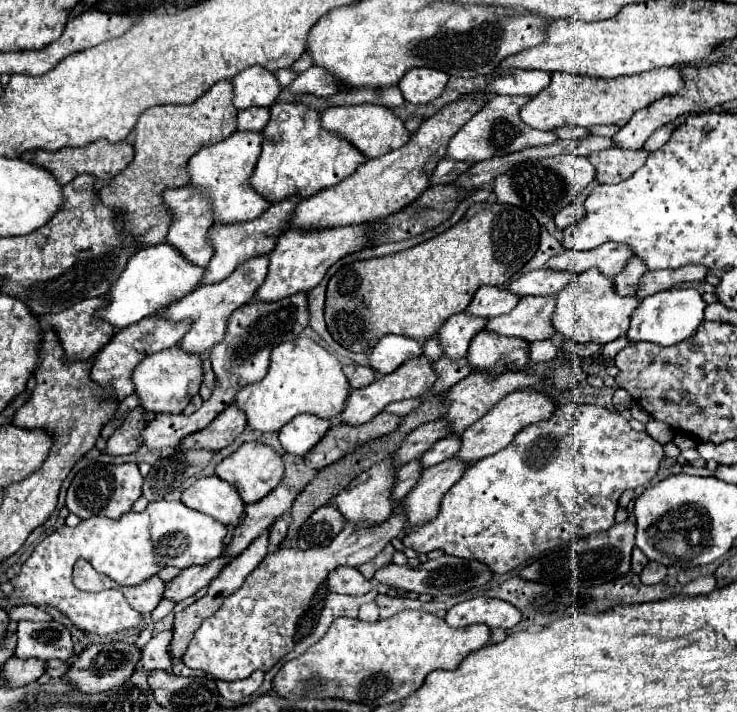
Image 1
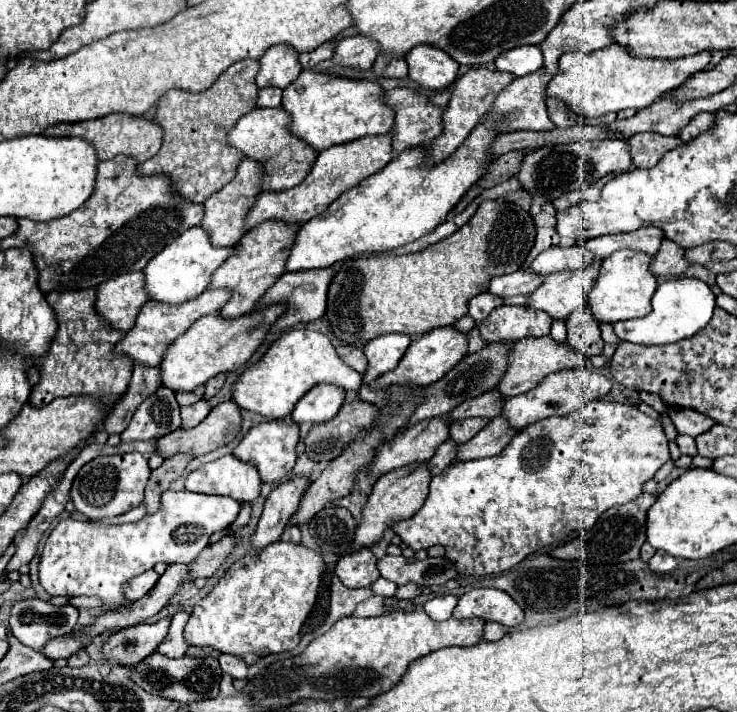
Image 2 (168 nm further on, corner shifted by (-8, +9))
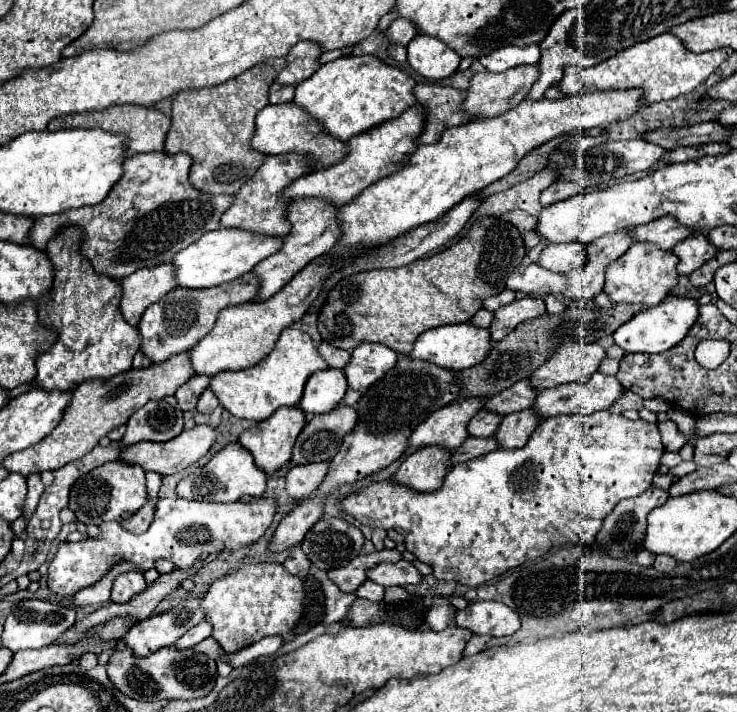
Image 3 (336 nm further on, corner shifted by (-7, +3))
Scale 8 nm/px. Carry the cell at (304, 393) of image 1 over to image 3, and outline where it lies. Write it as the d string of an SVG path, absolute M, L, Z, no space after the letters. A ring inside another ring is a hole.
M288 327L280 333L280 339L276 341L270 355L264 357L258 365L242 371L224 371L214 375L210 387L234 417L264 421L280 407L296 407L310 375L326 369L330 367L322 355L318 355L318 345L312 341L312 337L304 331Z

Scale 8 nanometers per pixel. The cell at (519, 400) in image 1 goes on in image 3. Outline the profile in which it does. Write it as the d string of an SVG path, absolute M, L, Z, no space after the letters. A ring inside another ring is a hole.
M594 373L590 381L566 383L538 393L532 409L540 419L556 417L564 413L582 413L590 415L602 409L608 409L620 395L624 387L608 375Z

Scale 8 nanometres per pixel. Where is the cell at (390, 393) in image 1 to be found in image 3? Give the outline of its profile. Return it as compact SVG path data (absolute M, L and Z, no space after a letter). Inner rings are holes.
M470 323L444 325L444 327L424 331L416 339L414 349L410 351L410 359L428 361L428 363L434 363L434 365L438 365L442 369L450 369L450 371L462 371L462 369L474 367L478 361L482 361L490 349L492 349L492 343L490 343L488 329L480 329Z

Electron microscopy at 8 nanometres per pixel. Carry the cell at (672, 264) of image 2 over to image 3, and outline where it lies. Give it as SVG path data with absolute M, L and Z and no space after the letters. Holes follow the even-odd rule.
M690 235L682 243L676 243L672 253L678 257L678 275L690 275L706 261L710 261L716 255L716 249L704 235Z

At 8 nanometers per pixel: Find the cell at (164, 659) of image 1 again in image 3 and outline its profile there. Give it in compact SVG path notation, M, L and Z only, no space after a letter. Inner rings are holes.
M202 621L202 623L194 625L190 631L186 631L186 633L174 643L174 647L178 647L178 649L192 649L194 645L198 645L198 643L204 641L206 637L210 637L210 631L212 631L210 623Z

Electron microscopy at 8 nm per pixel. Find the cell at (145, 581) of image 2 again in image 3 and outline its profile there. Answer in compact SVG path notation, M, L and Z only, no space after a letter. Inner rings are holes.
M128 571L122 573L120 577L116 577L114 585L112 585L112 593L110 593L110 601L112 603L126 603L130 601L134 595L142 593L148 587L148 583L144 581L144 575L140 571Z

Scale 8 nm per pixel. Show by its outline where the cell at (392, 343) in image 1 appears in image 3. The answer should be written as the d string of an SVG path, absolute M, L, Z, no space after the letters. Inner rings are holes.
M362 343L352 351L352 359L344 369L348 379L348 387L354 391L366 391L366 387L374 385L374 381L382 379L386 371L398 361L398 353L382 343Z

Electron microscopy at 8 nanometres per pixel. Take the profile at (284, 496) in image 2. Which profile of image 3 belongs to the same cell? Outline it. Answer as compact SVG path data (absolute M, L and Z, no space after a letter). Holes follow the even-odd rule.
M310 463L310 465L296 465L286 473L286 493L292 501L300 501L310 497L322 483L326 475L328 463Z

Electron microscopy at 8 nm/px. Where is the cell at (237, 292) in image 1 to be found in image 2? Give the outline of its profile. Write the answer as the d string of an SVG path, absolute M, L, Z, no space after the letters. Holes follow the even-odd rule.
M263 221L263 225L255 225L255 229L249 229L245 233L243 241L239 243L239 253L235 257L229 257L211 279L211 289L229 287L233 291L231 299L225 303L225 307L219 311L223 317L239 317L249 311L253 311L255 303L263 297L263 293L275 285L275 281L285 273L285 263L291 253L291 245L297 237L299 225L287 225L285 221Z

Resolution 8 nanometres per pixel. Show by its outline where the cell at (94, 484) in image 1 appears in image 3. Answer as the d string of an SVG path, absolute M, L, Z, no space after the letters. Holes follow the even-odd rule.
M112 461L80 477L70 489L70 509L84 525L100 525L106 521L124 521L134 515L146 501L144 469L124 461Z

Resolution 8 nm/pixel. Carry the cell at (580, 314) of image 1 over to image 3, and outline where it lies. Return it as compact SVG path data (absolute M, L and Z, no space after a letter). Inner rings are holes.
M650 243L632 245L622 257L618 257L606 269L604 293L614 303L636 303L636 305L644 305L646 309L656 307L678 283L676 263L678 263L678 259L674 253L670 255L670 251L660 251Z

